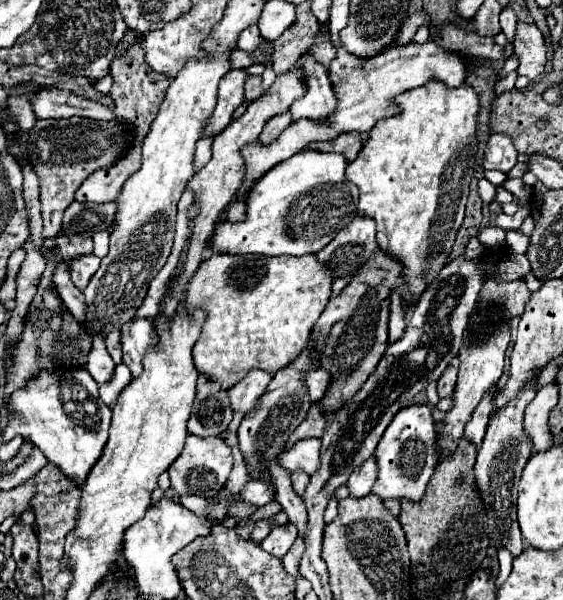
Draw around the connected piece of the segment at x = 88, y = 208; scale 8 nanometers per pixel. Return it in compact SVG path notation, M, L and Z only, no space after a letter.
M73 201L65 215L63 215L63 231L77 231L77 233L97 233L97 231L111 231L115 223L115 203L79 203Z

